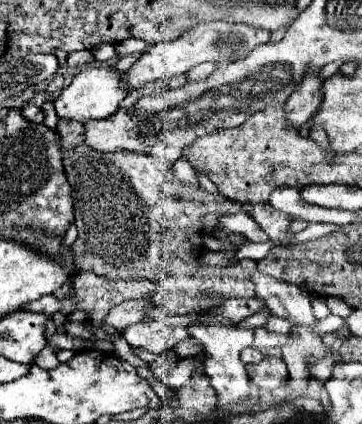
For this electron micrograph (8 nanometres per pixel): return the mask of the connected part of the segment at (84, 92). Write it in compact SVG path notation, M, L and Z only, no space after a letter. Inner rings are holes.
M87 68L75 76L71 86L63 88L59 96L55 98L55 112L61 120L77 120L77 122L89 122L89 120L103 120L119 108L119 102L127 96L127 88L123 86L123 72L115 72L111 68Z

